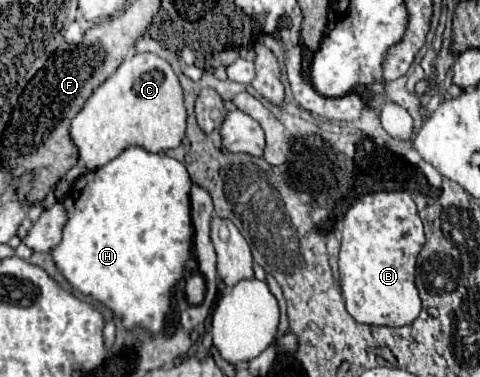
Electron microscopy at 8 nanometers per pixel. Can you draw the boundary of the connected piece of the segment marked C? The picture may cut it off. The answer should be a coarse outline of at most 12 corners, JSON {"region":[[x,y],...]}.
{"region":[[134,53],[92,93],[70,135],[90,171],[128,147],[186,135],[184,91]]}

